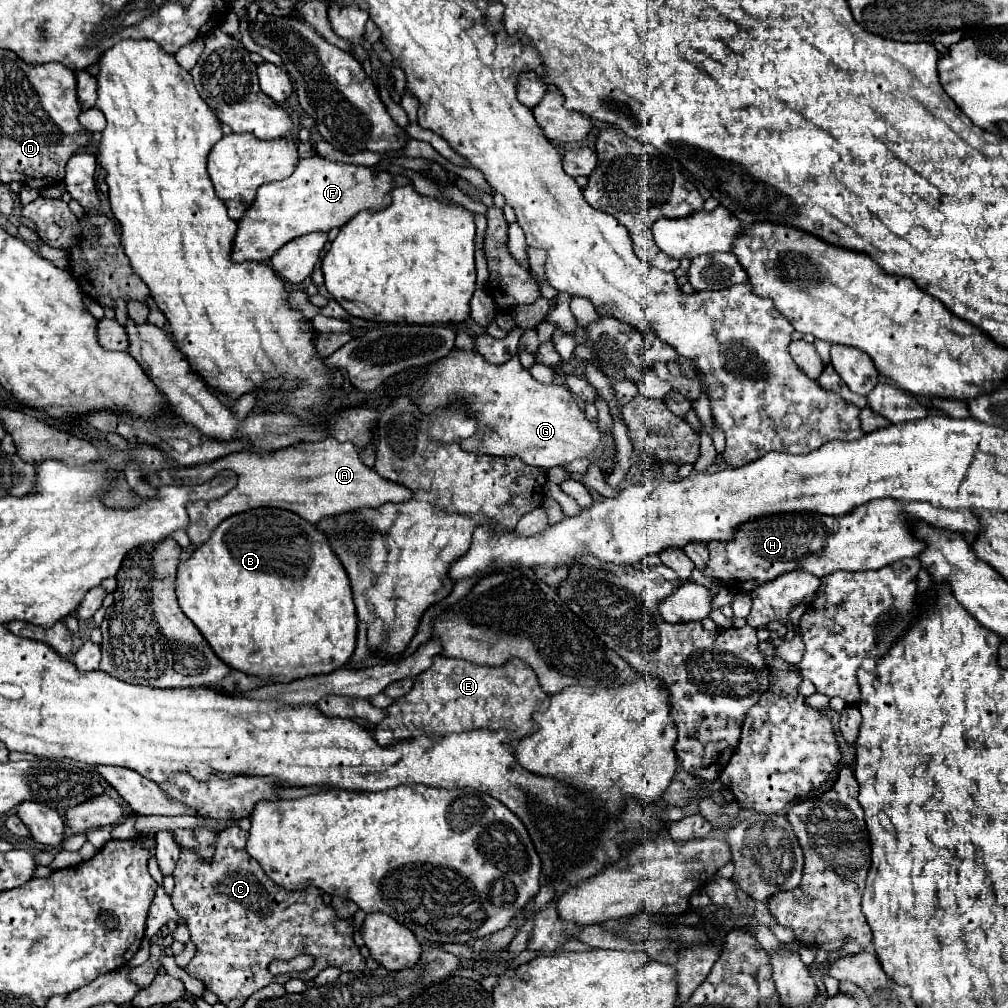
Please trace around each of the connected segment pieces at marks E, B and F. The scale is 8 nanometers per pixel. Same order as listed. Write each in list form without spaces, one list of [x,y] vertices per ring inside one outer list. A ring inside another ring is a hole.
[[[433,657],[433,665],[415,677],[411,691],[385,709],[387,715],[375,725],[373,737],[385,747],[409,739],[415,731],[421,731],[421,727],[429,727],[427,733],[433,737],[471,727],[505,727],[511,731],[511,739],[519,739],[535,731],[537,721],[533,713],[543,711],[547,703],[549,695],[541,689],[535,671],[521,659],[509,659],[509,663],[501,667],[481,667],[469,661]]]
[[[273,507],[249,509],[249,511],[243,511],[243,513],[237,513],[237,515],[231,515],[231,519],[225,519],[223,523],[219,523],[217,529],[213,531],[213,535],[209,537],[209,541],[201,543],[191,553],[189,559],[179,563],[179,569],[177,569],[177,599],[179,599],[183,613],[203,633],[203,637],[207,639],[207,643],[211,645],[215,655],[219,655],[219,659],[223,659],[233,669],[249,673],[249,675],[279,677],[277,681],[289,683],[289,681],[301,679],[301,677],[331,673],[331,671],[341,669],[343,663],[347,661],[347,655],[351,655],[351,651],[355,649],[357,615],[355,615],[355,603],[353,603],[353,595],[351,595],[349,577],[347,577],[341,561],[337,559],[337,555],[329,547],[327,537],[323,533],[319,533],[313,523],[309,523],[303,517],[299,517],[291,511],[285,511],[285,509],[273,509]]]
[[[318,154],[307,159],[301,159],[295,165],[295,171],[275,183],[265,183],[257,189],[253,205],[243,213],[243,217],[237,221],[237,233],[233,239],[233,249],[231,249],[231,261],[241,263],[241,261],[257,261],[263,263],[267,261],[279,247],[283,247],[291,237],[299,237],[311,231],[331,231],[333,227],[343,227],[353,215],[357,215],[363,209],[381,209],[385,203],[389,203],[389,191],[395,187],[401,187],[409,183],[407,177],[403,175],[391,175],[387,171],[379,171],[375,167],[359,167],[351,163],[335,163],[321,159]]]

